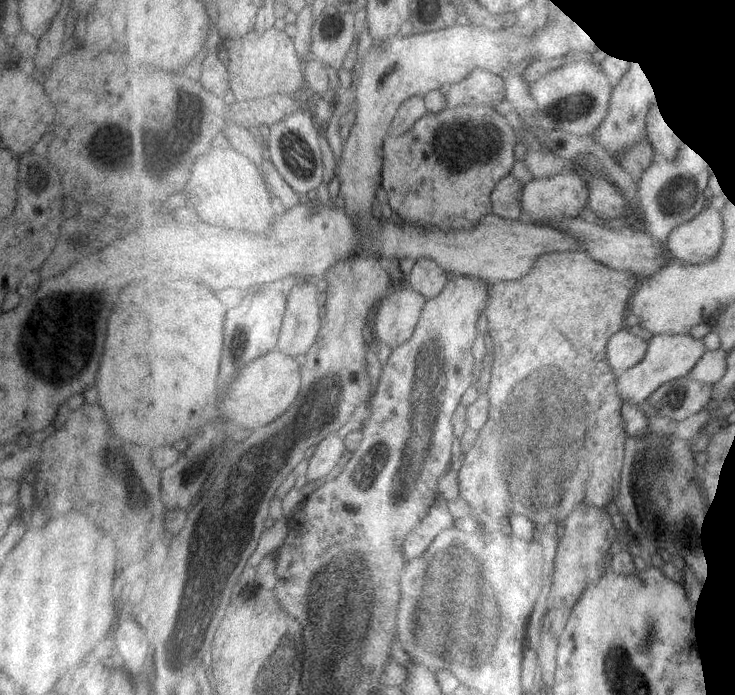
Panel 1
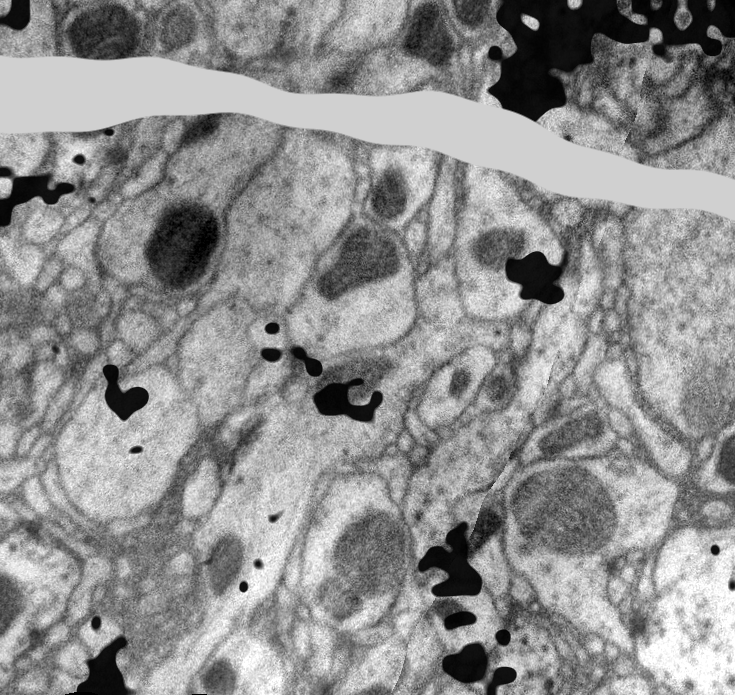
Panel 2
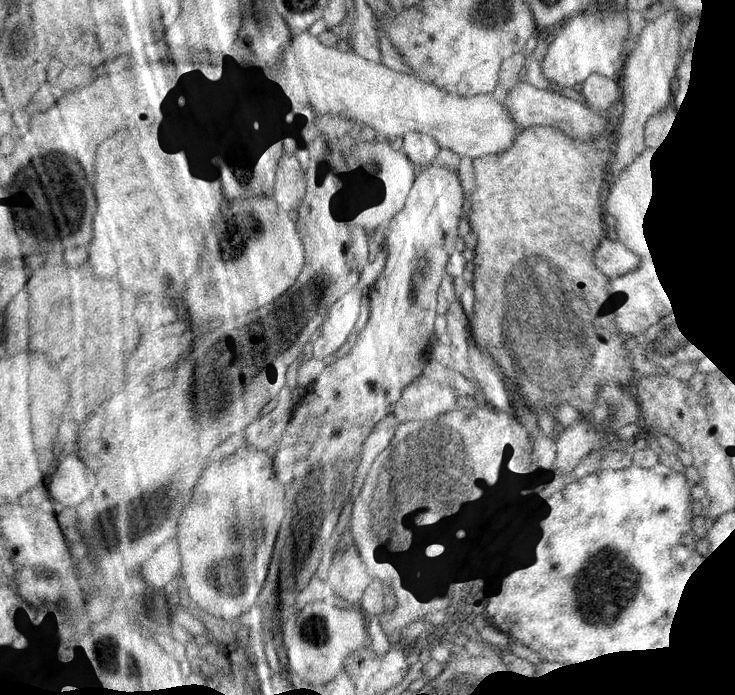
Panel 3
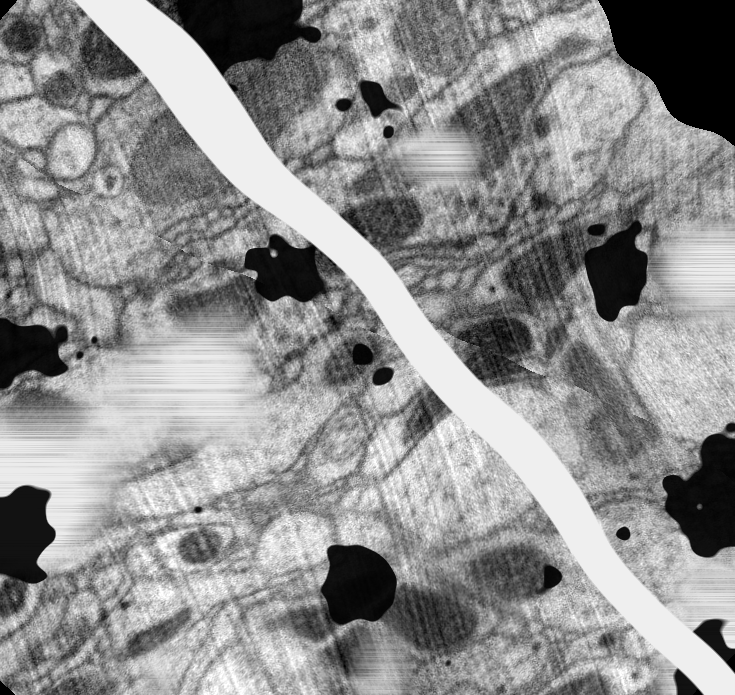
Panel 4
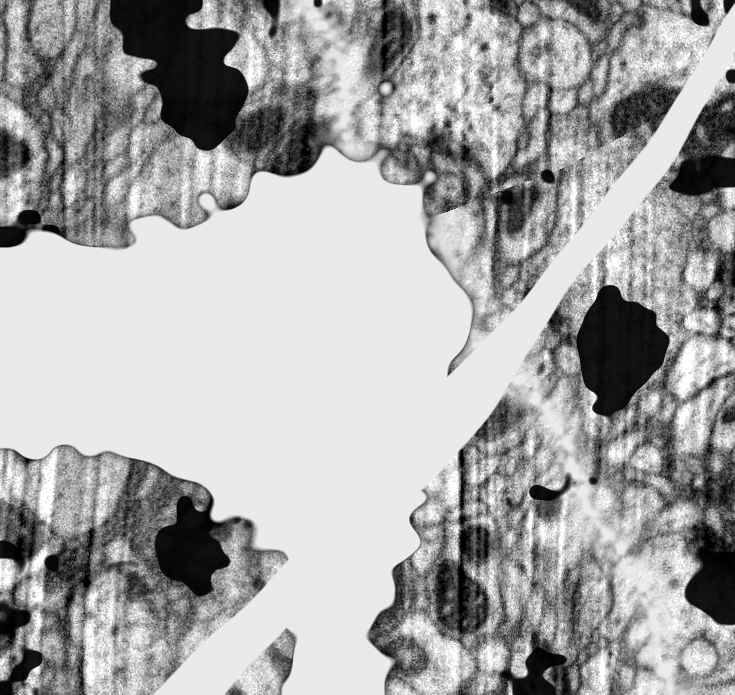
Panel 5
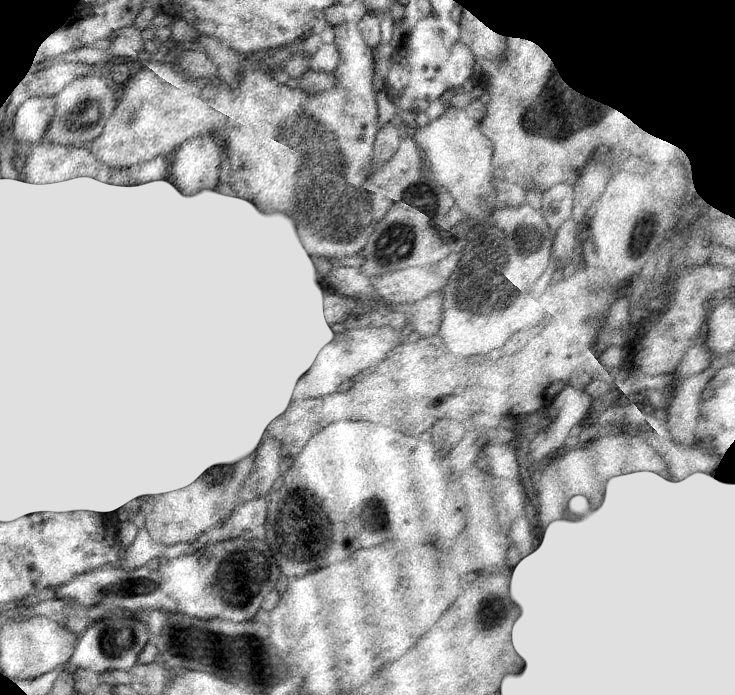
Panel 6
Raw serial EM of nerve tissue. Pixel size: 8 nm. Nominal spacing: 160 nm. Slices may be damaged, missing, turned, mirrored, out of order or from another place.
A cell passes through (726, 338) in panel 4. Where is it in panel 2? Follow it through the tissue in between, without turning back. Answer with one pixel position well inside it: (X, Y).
(121, 450)

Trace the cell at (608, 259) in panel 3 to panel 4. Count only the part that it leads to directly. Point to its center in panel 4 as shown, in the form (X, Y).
(68, 155)

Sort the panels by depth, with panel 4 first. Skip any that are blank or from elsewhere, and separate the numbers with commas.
4, 1, 3, 2, 6, 5

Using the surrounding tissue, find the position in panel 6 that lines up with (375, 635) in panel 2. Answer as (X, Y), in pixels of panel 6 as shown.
(510, 181)

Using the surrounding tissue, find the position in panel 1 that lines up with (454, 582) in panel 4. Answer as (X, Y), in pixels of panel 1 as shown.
(106, 286)

